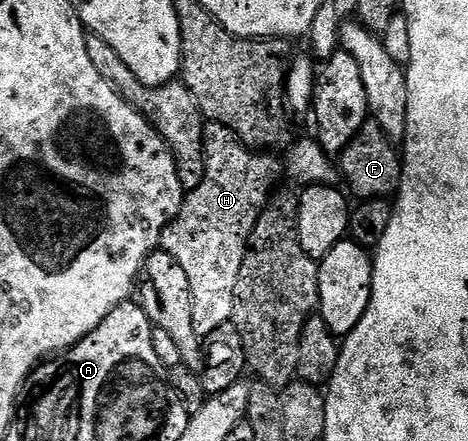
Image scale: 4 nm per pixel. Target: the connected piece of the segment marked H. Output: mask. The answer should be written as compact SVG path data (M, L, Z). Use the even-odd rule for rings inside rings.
M207 121L203 131L205 168L203 182L183 198L179 216L172 219L163 233L162 252L173 255L189 275L193 291L193 331L201 338L217 327L228 324L233 315L233 295L247 241L263 208L273 196L279 181L279 161L267 151L252 151L242 145L233 131L221 123Z

